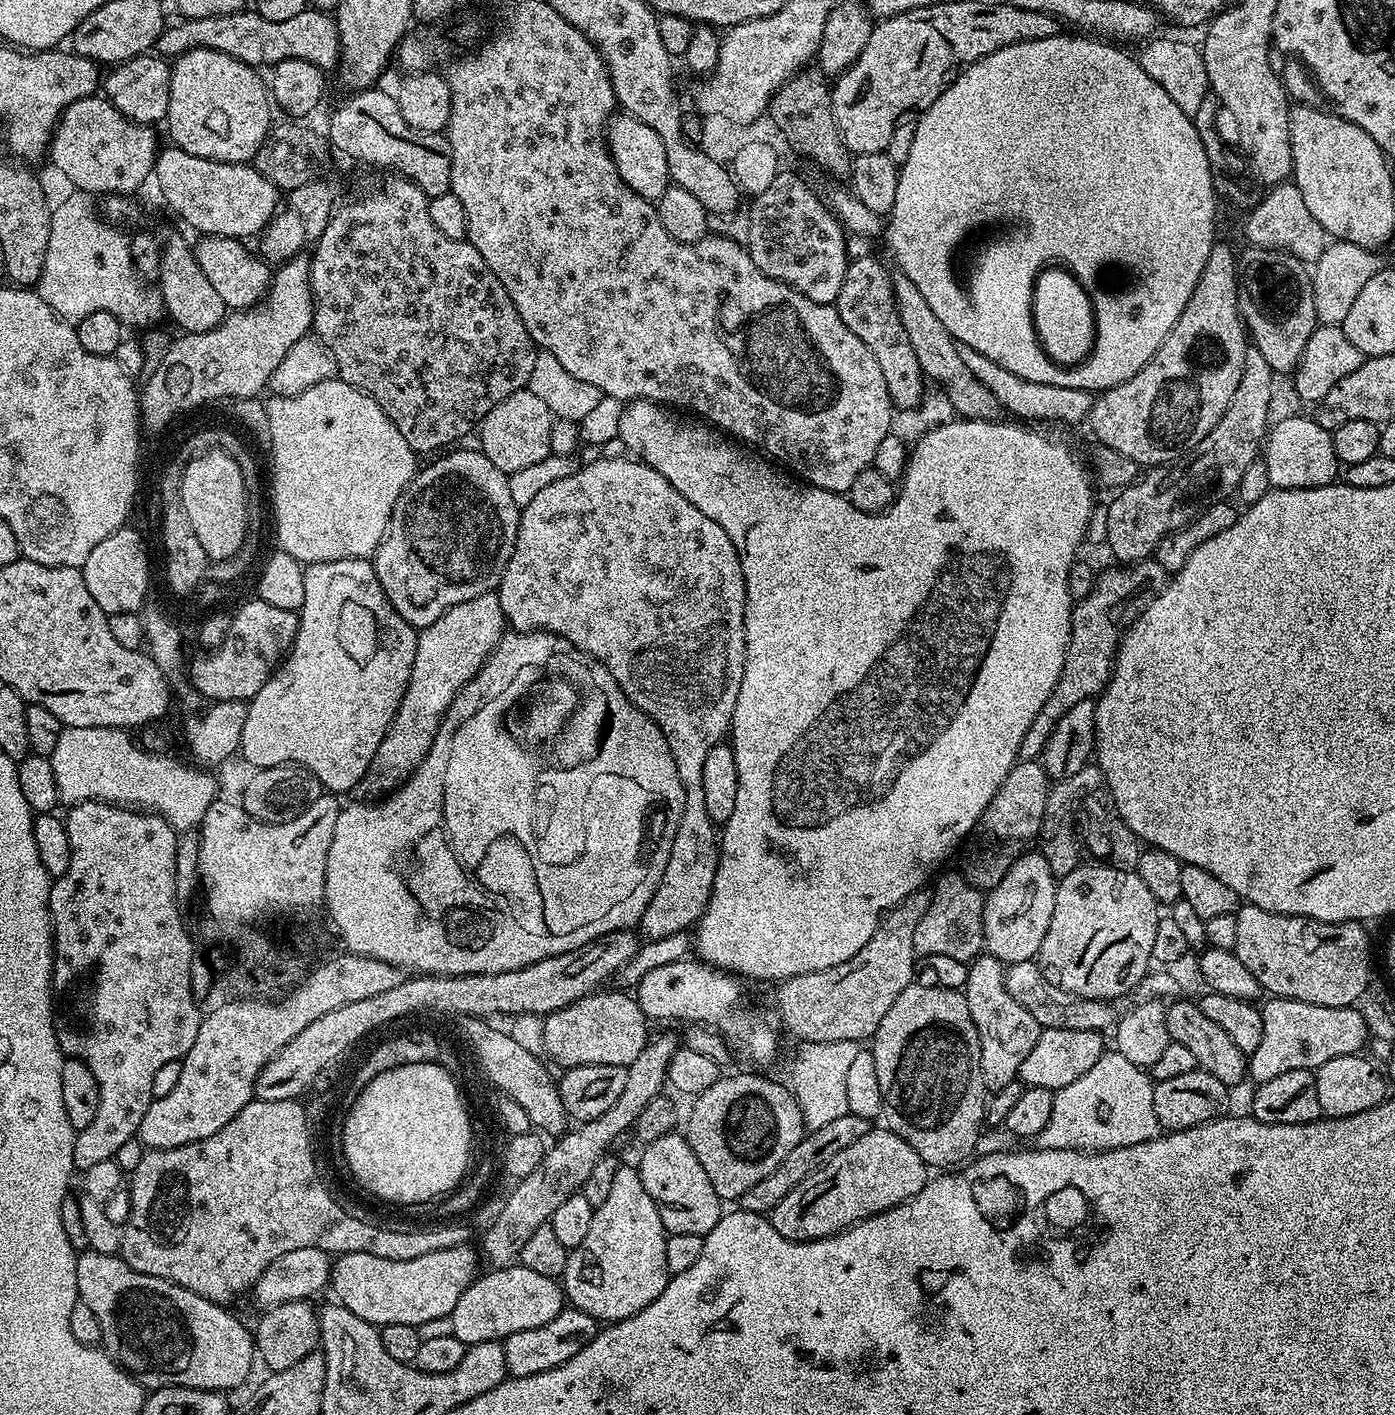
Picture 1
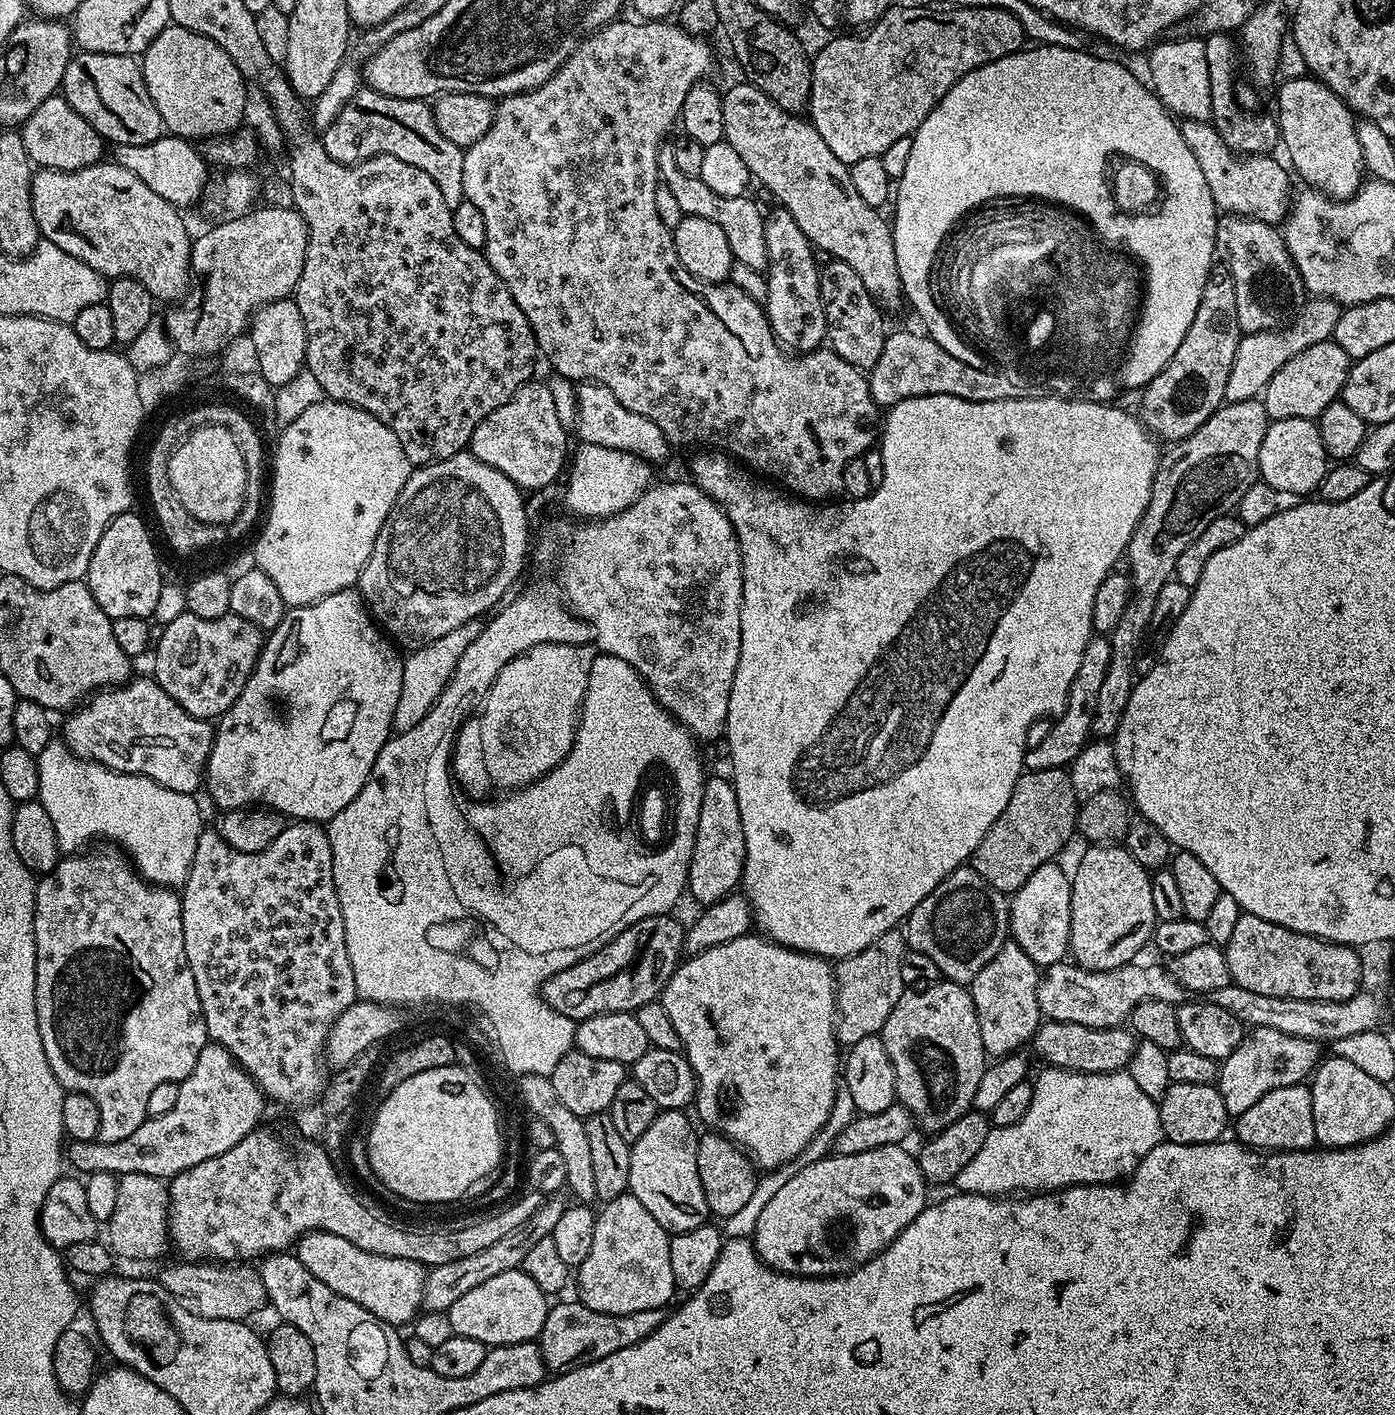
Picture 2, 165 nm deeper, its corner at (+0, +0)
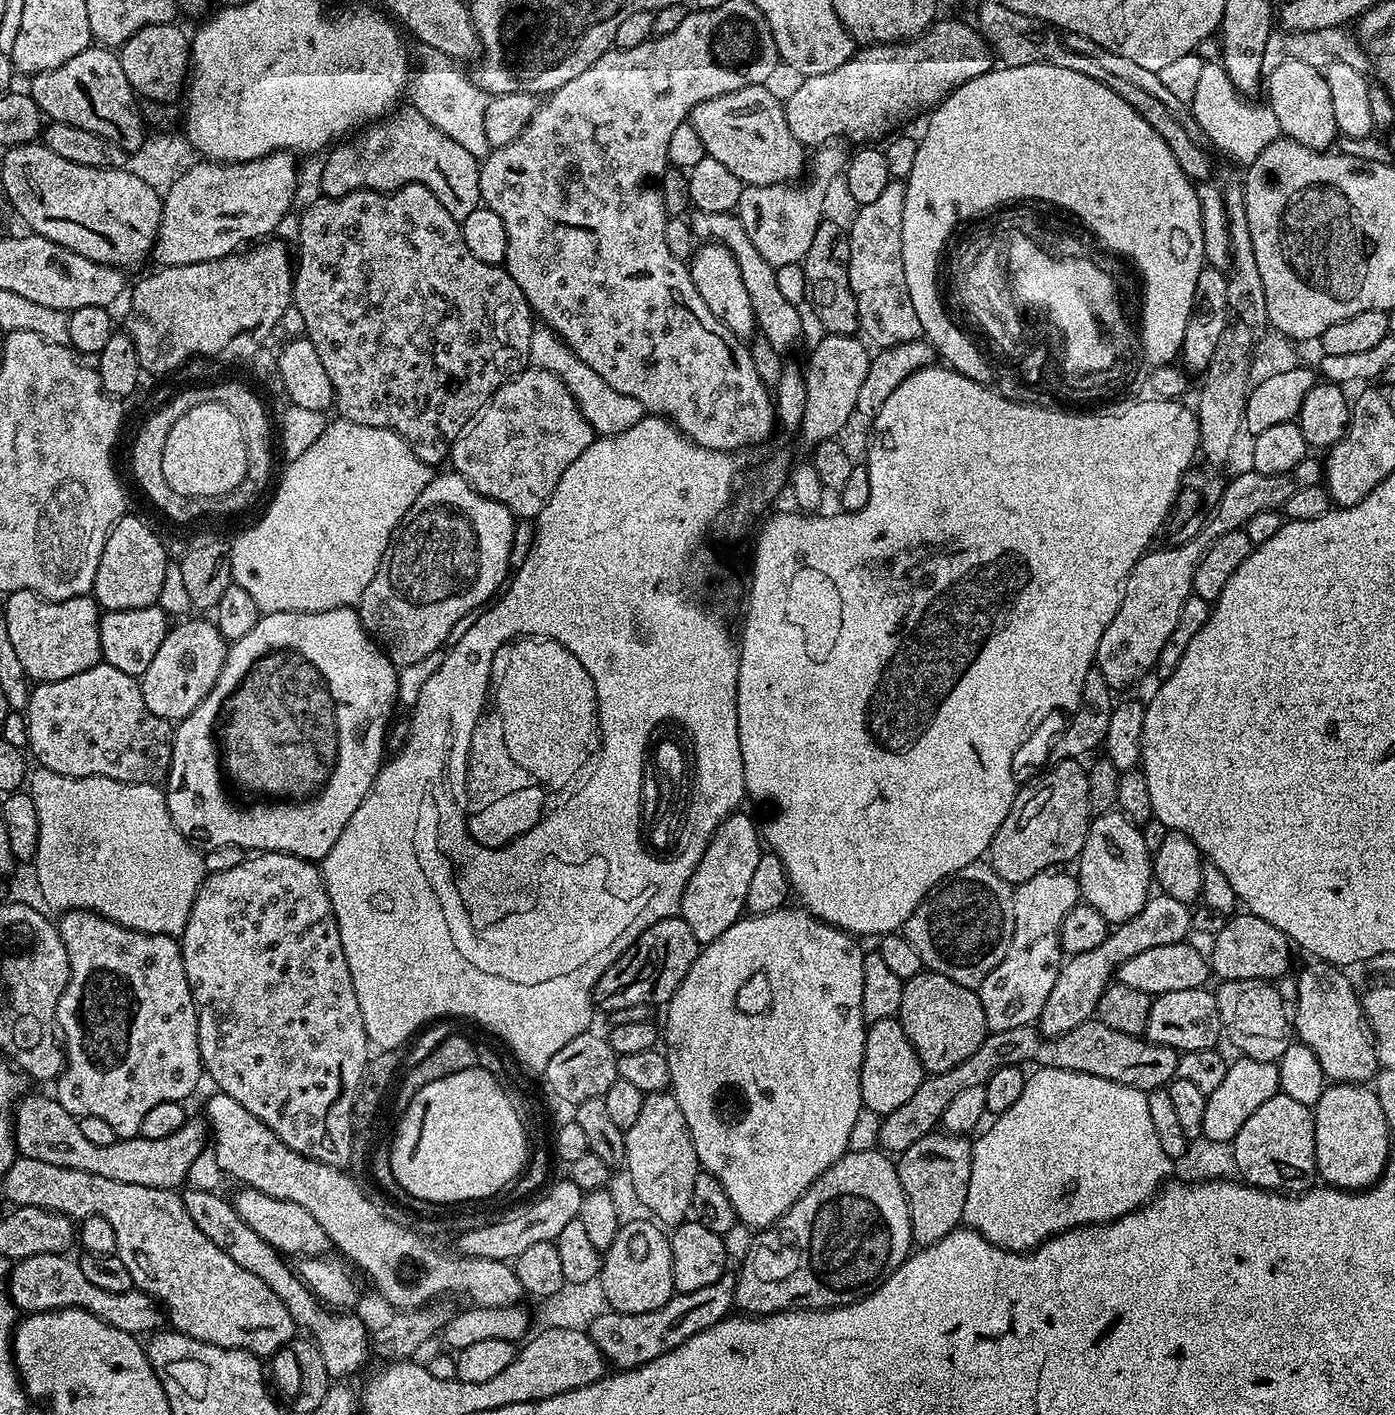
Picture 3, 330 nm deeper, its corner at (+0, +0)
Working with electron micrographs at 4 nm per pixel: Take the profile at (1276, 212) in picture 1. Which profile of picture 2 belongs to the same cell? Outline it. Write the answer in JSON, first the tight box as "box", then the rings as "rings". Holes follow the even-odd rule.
{"box":[1179,119,1290,225],"rings":[[[1181,119],[1179,125],[1182,138],[1186,138],[1186,146],[1190,146],[1199,168],[1202,169],[1202,175],[1206,177],[1206,186],[1210,186],[1210,198],[1214,198],[1221,213],[1245,216],[1267,224],[1279,225],[1283,221],[1290,207],[1290,172],[1285,165],[1284,169],[1275,160],[1275,155],[1265,154],[1240,159],[1237,153],[1230,151],[1220,141],[1220,136],[1211,122]]]}

